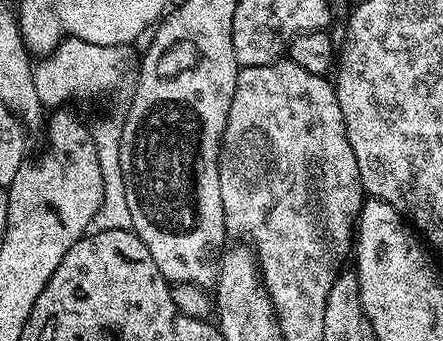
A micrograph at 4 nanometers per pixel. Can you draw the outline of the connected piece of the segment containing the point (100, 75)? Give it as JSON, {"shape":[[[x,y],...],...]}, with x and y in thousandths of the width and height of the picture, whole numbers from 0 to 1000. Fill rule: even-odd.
{"shape":[[[169,106],[133,129],[126,150],[93,173],[77,205],[81,276],[106,320],[131,323],[156,293],[185,293],[192,282],[239,282],[284,223],[284,185],[293,164],[271,129],[210,129]]]}

